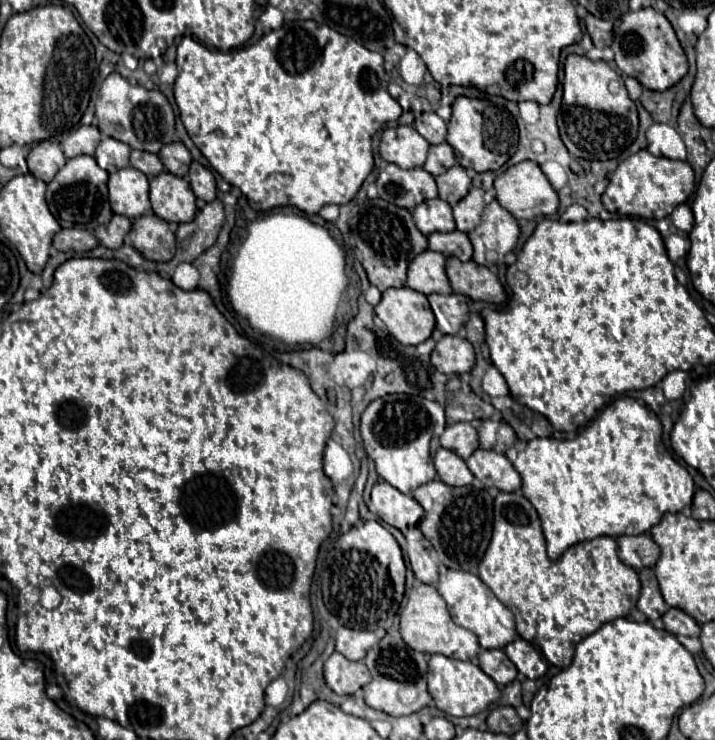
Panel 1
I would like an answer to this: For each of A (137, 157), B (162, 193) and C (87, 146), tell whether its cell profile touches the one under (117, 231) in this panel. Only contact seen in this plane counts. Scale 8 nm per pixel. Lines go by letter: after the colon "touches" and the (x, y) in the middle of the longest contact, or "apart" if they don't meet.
A: apart
B: apart
C: apart

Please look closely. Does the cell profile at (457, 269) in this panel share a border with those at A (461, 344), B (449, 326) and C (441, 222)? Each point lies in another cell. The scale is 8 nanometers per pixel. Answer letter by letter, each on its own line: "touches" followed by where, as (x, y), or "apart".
A: apart
B: touches (462, 294)
C: apart

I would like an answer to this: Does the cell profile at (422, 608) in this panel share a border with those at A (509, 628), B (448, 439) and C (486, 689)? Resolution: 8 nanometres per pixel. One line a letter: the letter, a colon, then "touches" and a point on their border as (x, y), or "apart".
A: touches (453, 620)
B: apart
C: touches (451, 657)

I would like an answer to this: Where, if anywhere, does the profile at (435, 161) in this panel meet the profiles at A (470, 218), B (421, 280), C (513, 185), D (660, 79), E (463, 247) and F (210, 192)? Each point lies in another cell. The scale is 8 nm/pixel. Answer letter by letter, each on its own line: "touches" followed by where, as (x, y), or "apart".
A: apart
B: apart
C: apart
D: apart
E: apart
F: apart

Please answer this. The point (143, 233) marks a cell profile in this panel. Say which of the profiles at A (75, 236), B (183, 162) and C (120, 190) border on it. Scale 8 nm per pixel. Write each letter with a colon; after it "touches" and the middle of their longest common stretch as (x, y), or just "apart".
A: apart
B: apart
C: touches (142, 214)

